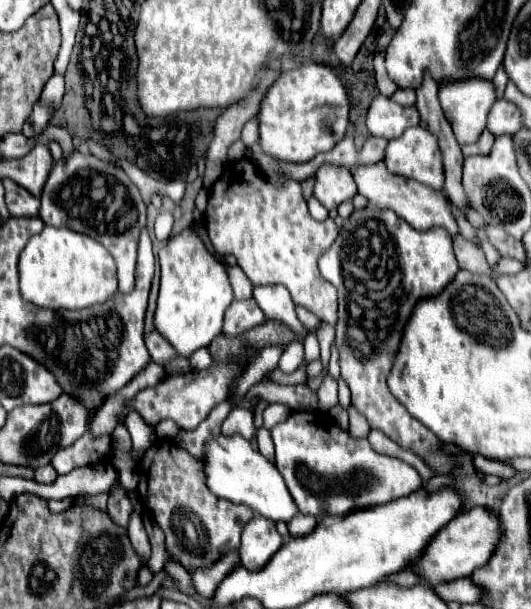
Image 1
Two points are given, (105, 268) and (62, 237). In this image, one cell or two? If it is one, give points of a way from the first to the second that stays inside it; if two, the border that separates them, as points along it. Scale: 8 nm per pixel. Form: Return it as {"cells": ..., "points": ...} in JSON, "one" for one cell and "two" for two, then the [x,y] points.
{"cells":"one","points":[[99,264],[89,255],[69,237]]}

